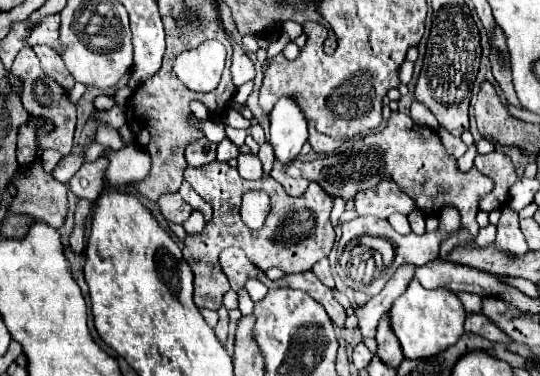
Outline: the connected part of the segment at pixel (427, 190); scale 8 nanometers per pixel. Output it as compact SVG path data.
M393 112L383 130L357 140L343 154L317 158L313 162L293 160L281 164L275 160L271 176L283 184L289 196L301 196L309 182L317 182L333 198L343 196L345 200L355 198L359 190L375 186L383 176L393 176L397 186L407 192L415 200L417 208L425 214L437 216L443 206L453 204L461 212L461 226L467 228L473 236L479 232L479 224L475 220L479 210L479 196L493 190L493 180L483 176L479 170L471 168L469 172L459 172L457 160L447 154L435 130L413 124L413 120L401 112Z

